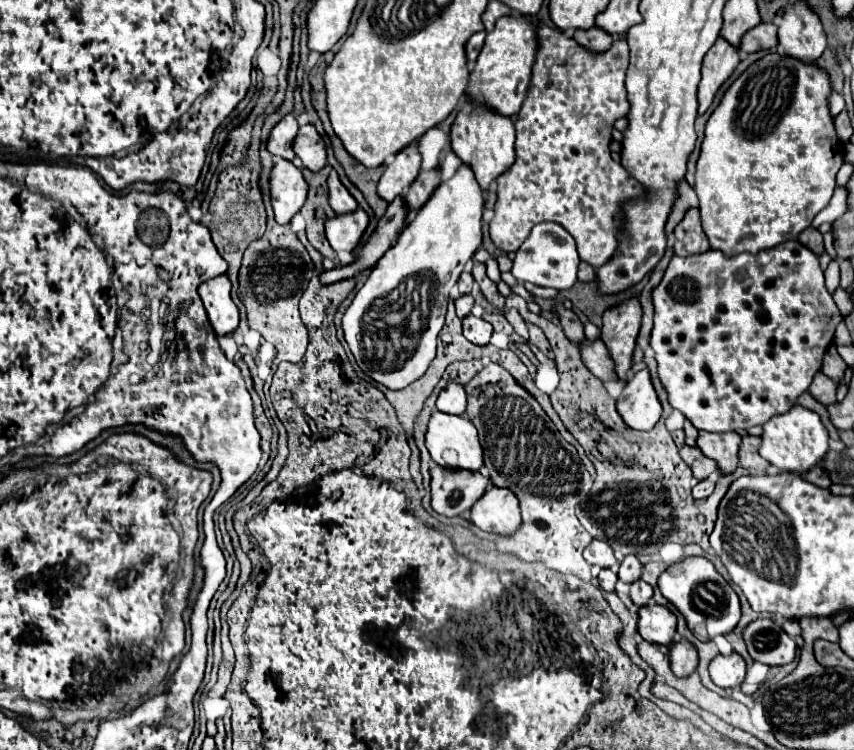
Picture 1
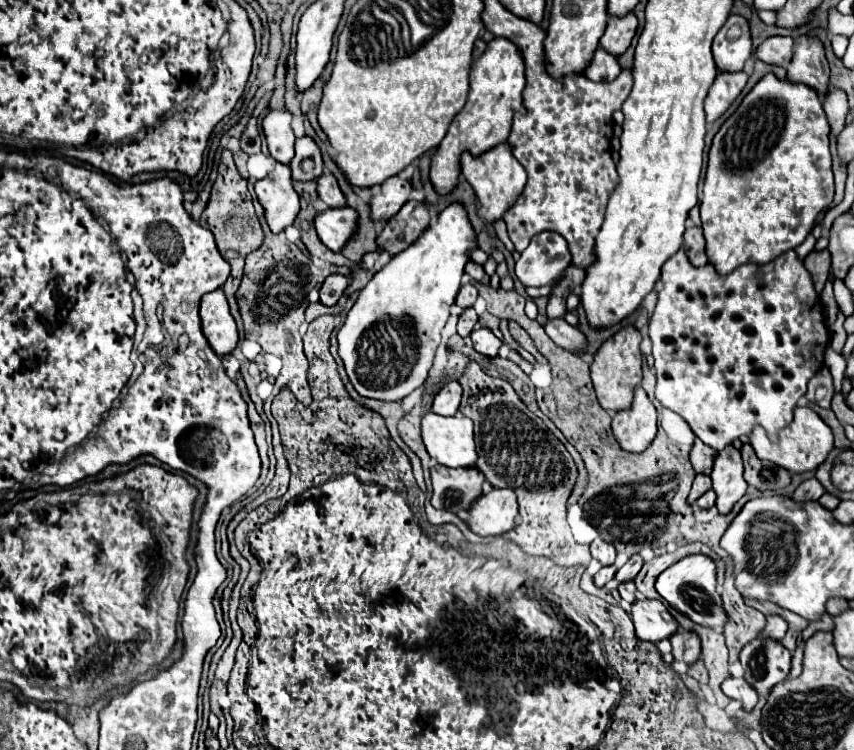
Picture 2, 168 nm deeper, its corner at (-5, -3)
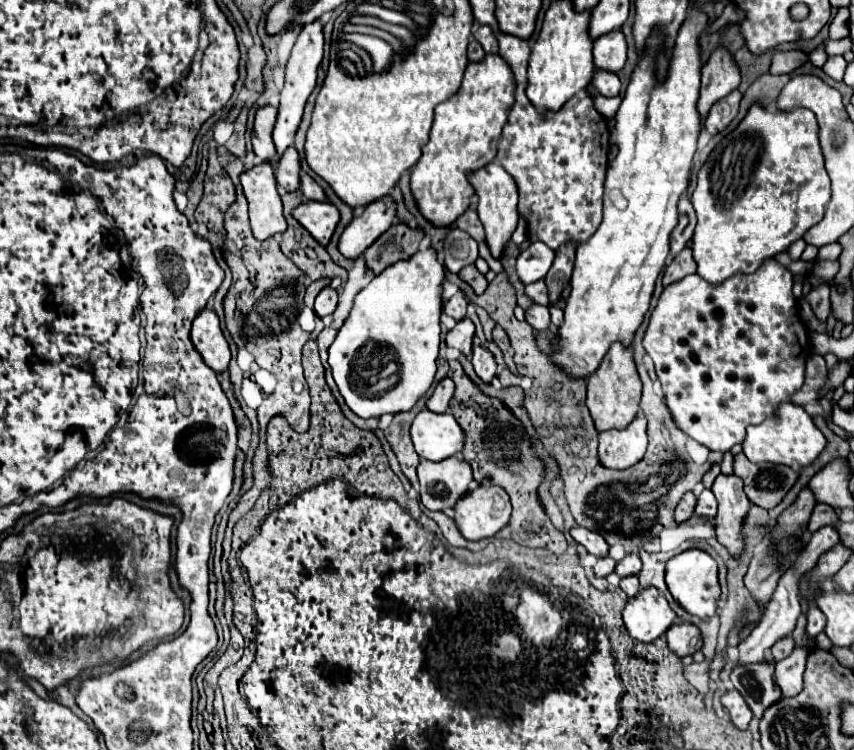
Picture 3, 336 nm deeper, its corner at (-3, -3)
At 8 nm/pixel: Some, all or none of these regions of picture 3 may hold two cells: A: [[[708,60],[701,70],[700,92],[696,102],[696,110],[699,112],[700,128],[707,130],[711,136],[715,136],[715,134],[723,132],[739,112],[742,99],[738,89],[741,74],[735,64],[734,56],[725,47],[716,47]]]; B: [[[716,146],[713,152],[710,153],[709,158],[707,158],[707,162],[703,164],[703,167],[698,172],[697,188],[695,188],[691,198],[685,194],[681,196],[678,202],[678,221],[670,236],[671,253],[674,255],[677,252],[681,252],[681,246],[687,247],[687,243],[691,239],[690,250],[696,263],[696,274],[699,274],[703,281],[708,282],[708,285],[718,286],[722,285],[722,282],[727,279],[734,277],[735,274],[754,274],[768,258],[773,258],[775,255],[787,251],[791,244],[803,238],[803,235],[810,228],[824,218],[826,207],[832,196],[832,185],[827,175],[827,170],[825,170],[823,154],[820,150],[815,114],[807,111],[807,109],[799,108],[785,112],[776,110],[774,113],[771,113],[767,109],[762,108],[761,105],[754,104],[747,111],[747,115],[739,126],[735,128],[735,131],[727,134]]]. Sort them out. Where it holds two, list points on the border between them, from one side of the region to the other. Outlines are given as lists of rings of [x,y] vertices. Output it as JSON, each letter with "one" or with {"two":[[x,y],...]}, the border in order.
{"A":{"two":[[737,89],[733,89],[725,97],[721,97],[710,108],[703,123],[704,128]]},"B":{"two":[[690,198],[697,220],[691,239]]}}

